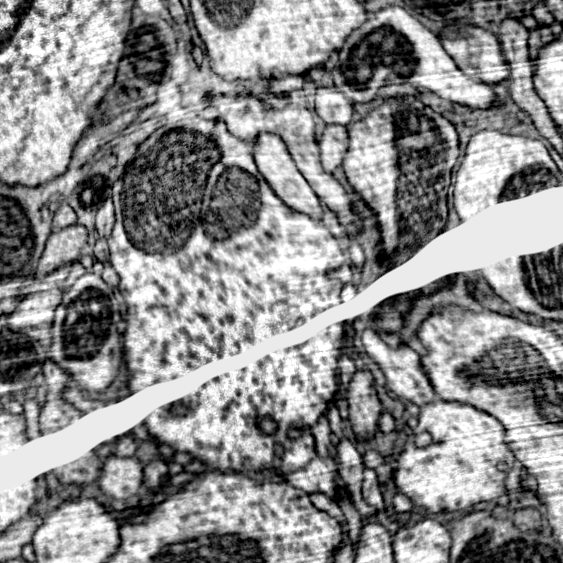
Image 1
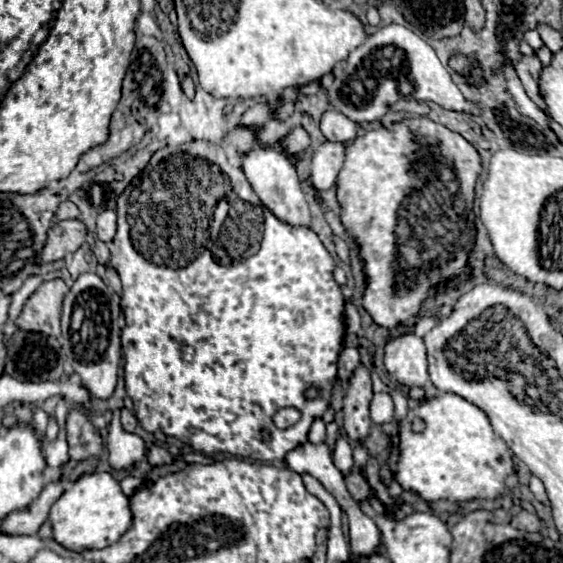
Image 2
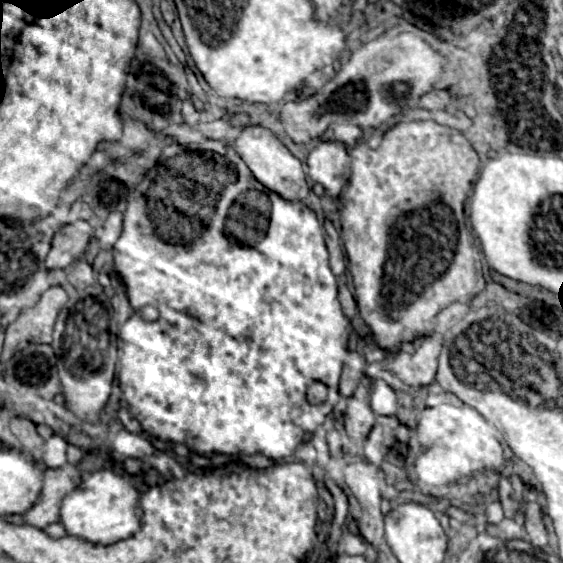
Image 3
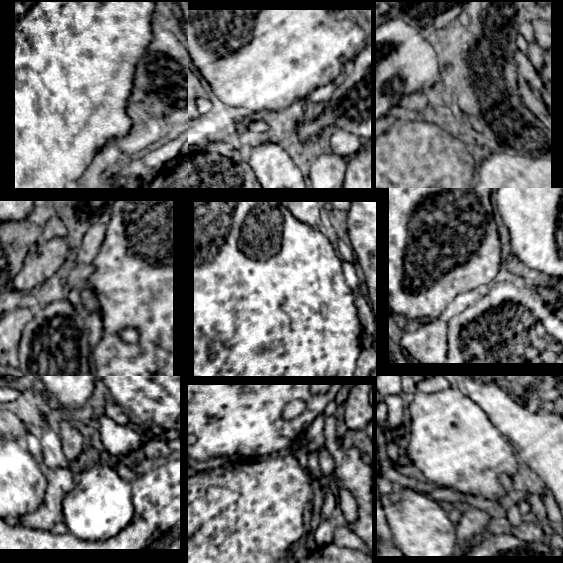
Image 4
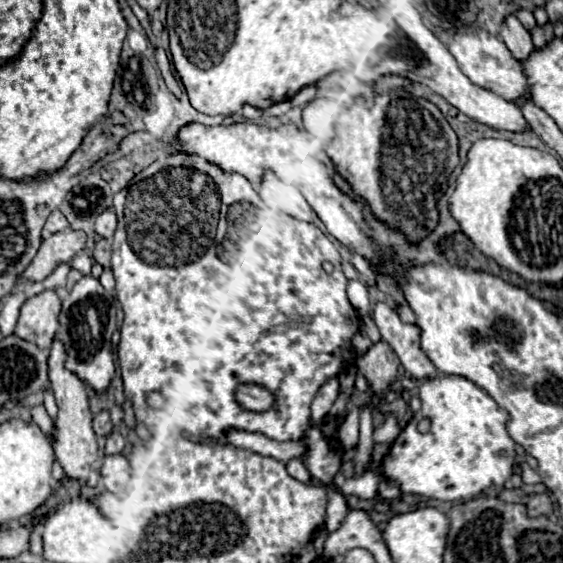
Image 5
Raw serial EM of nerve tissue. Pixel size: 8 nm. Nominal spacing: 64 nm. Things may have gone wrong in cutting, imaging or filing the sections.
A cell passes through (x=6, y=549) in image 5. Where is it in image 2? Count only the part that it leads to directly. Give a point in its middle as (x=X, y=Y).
(x=20, y=523)

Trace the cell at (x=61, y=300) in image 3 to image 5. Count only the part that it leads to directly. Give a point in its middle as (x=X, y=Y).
(x=39, y=318)

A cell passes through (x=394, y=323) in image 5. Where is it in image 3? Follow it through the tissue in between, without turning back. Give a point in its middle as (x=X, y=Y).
(x=417, y=370)

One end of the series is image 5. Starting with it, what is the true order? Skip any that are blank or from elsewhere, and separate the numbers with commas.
5, 1, 2, 4, 3

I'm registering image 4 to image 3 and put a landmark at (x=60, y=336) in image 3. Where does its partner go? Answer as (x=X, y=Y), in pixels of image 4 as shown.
(x=27, y=359)

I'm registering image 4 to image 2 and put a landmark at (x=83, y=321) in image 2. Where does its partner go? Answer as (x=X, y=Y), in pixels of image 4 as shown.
(x=43, y=347)

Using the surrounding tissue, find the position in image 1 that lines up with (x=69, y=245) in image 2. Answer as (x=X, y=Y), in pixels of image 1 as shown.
(x=71, y=253)

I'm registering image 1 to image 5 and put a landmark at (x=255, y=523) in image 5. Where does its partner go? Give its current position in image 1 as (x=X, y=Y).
(x=282, y=552)

